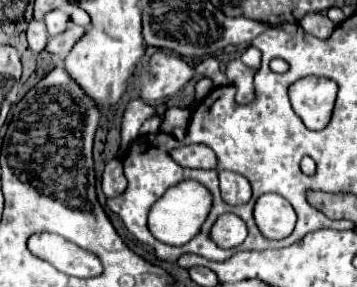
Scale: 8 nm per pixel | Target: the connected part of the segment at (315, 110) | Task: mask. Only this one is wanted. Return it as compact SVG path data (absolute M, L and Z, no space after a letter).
M318 76L302 78L288 90L294 112L310 130L324 130L328 126L332 108L336 104L336 92L336 82Z

